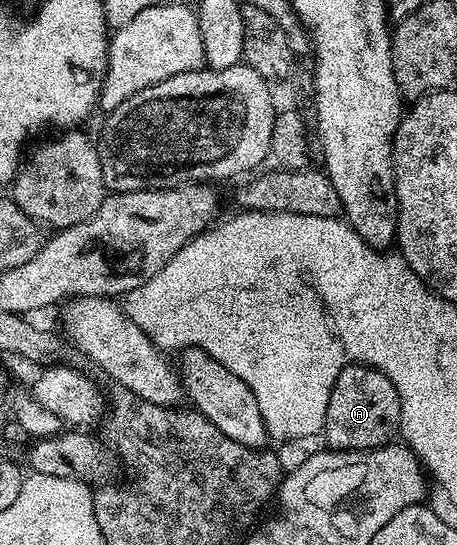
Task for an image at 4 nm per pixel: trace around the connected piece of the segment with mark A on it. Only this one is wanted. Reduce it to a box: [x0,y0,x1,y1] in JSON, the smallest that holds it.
[322,364,400,451]

